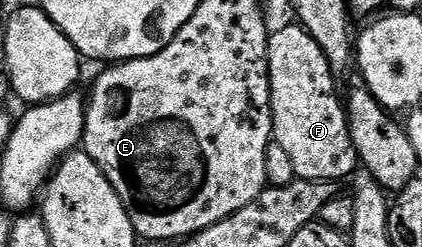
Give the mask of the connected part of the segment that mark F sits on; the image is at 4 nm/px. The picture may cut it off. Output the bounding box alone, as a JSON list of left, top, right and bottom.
[268,22,360,182]

